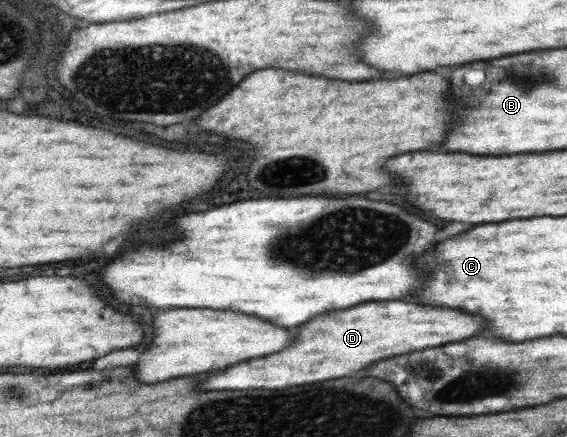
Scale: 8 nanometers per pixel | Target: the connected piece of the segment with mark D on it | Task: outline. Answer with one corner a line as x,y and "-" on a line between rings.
370,302
354,306
348,310
330,312
312,318
295,330
296,342
280,354
270,354
264,360
238,362
224,372
208,376
200,388
202,390
246,390
246,388
266,388
282,390
286,386
302,386
332,378
342,378
350,372
358,372
368,364
375,364
384,358
400,357
424,349
433,349
450,342
460,342
480,332
486,322
480,316
462,314
450,308
418,306
410,302

